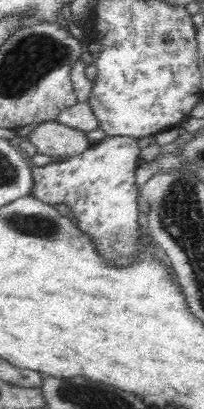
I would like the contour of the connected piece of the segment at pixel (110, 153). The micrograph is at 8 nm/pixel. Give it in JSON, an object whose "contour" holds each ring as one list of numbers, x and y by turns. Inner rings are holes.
{"contour":[[105,137,82,154,70,156,66,162,54,159,43,168,32,166,34,188,30,195,52,206,70,206,71,216,78,220,77,227,93,238,99,255,108,264,128,266,134,260,134,254,148,250,140,241,139,223,144,217,144,208,138,201,135,176,142,162,140,151,138,140,134,137]]}

